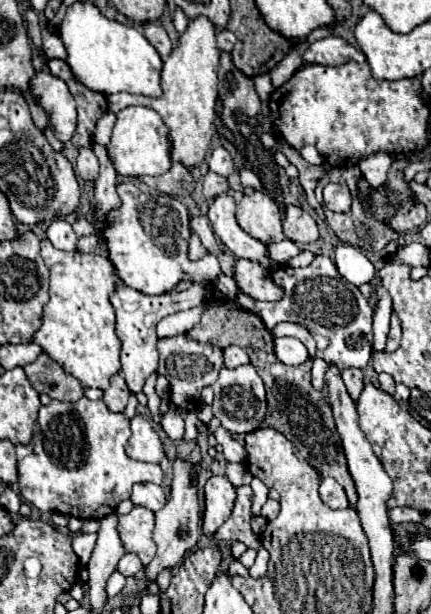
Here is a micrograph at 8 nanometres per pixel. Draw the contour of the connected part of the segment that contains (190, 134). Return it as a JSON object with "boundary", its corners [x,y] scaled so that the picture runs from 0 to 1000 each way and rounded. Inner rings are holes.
{"boundary":[[[464,26],[450,36],[436,39],[436,49],[418,59],[408,78],[390,91],[376,111],[376,147],[381,153],[371,160],[343,160],[343,156],[316,156],[297,150],[255,153],[251,179],[274,182],[292,173],[325,169],[362,179],[385,202],[394,215],[394,257],[399,264],[432,267],[432,274],[459,274],[473,264],[473,254],[487,241],[492,215],[497,215],[497,173],[506,160],[506,94],[510,81],[501,75],[501,49],[497,39]]]}

